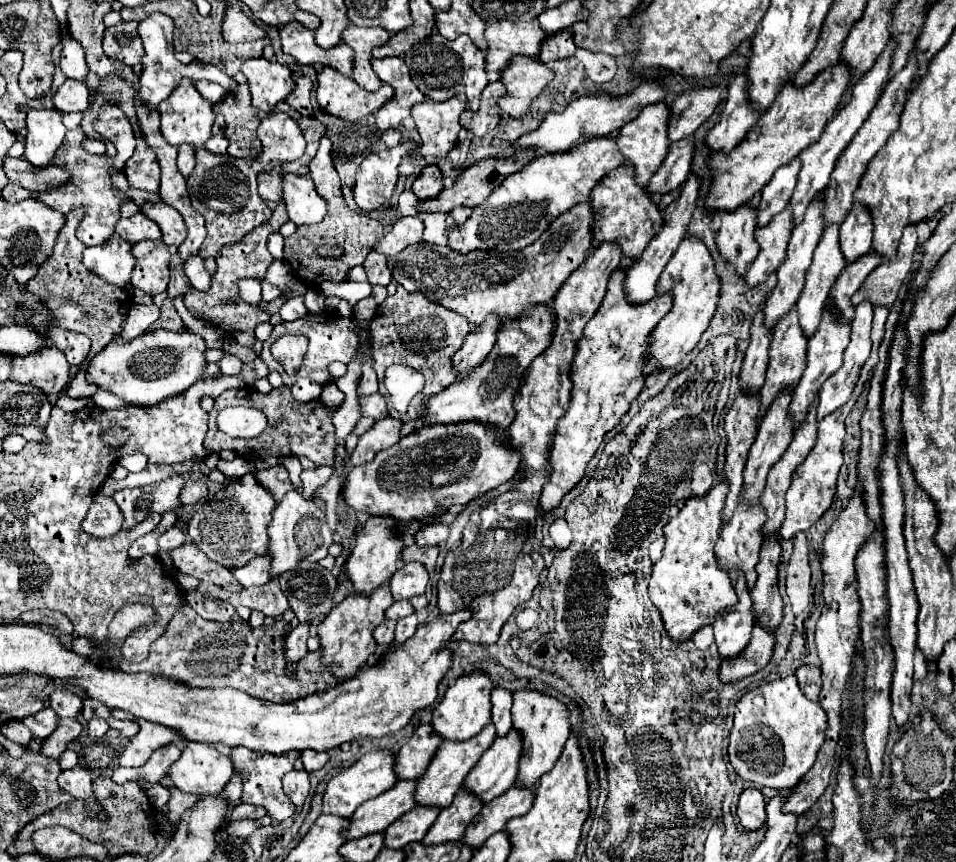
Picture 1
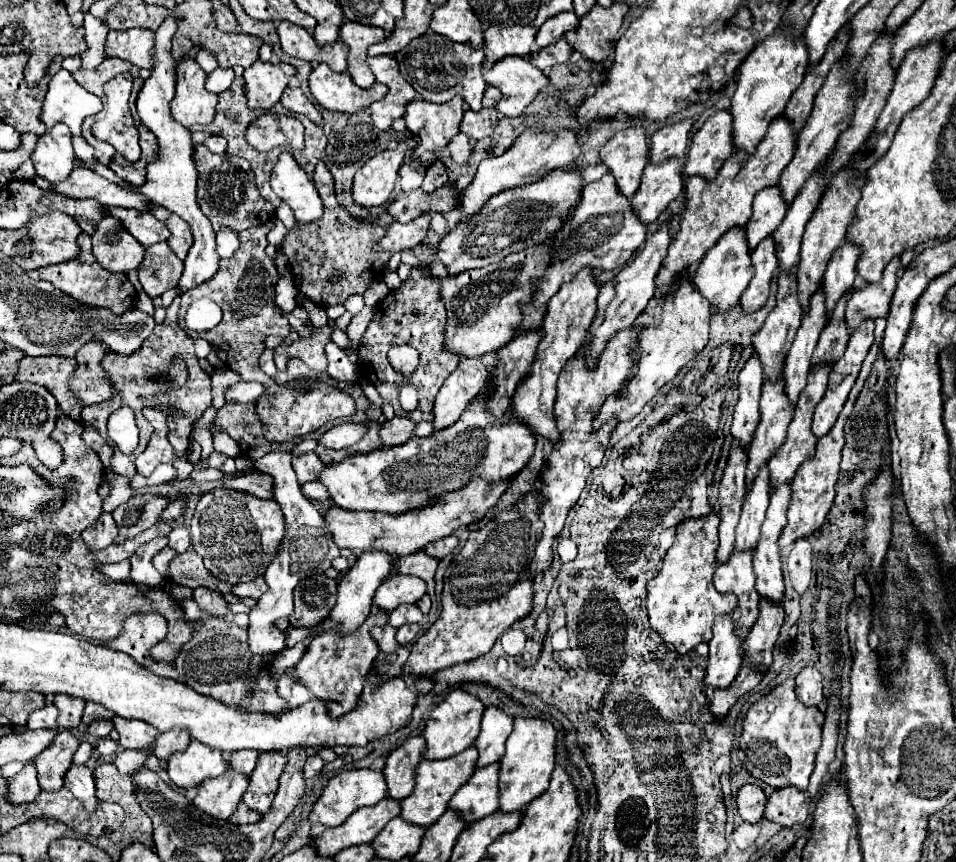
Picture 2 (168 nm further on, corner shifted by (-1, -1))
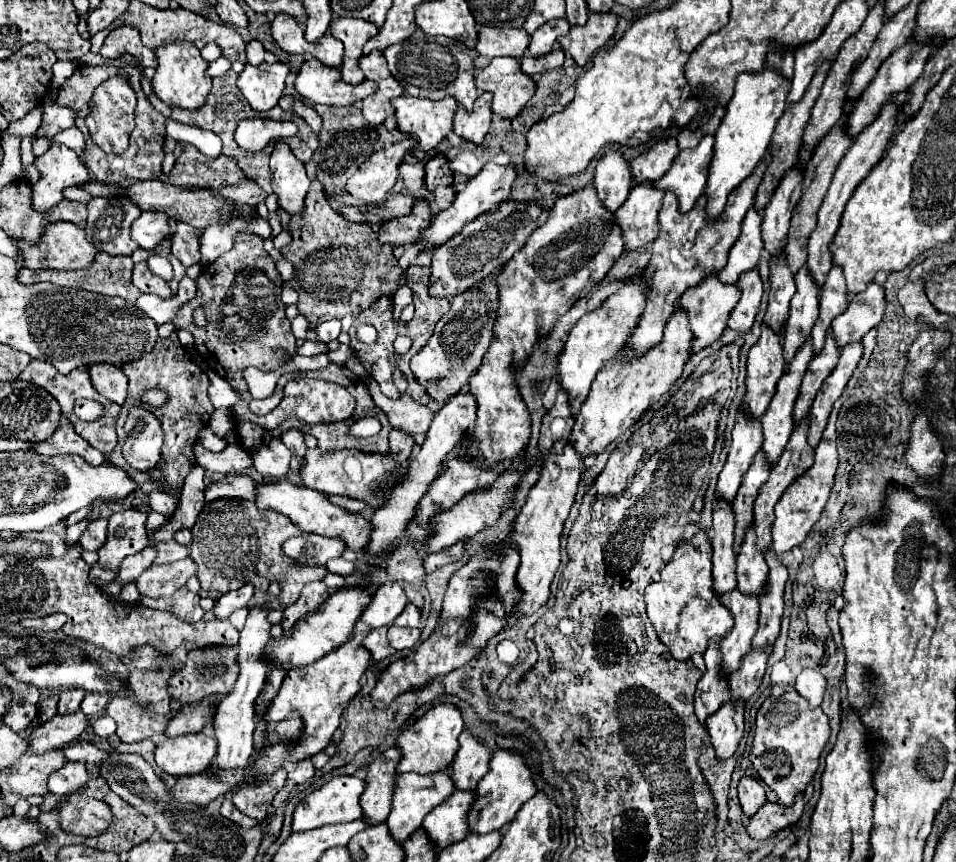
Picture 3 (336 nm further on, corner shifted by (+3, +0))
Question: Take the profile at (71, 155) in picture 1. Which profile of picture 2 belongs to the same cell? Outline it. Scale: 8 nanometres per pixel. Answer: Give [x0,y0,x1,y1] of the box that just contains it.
[60,198,108,234]

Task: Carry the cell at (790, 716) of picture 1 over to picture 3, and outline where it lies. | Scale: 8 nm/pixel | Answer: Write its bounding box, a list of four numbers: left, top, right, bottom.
[750,691,830,805]

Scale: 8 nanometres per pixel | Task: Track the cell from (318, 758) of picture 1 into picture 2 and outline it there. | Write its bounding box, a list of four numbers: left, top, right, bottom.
[304,756,324,780]

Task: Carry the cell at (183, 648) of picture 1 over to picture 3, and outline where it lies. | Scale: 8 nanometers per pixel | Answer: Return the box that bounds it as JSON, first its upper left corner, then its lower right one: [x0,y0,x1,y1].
[168,647,236,705]

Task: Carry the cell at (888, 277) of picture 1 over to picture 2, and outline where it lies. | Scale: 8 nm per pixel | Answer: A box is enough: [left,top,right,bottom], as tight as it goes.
[846,256,902,330]

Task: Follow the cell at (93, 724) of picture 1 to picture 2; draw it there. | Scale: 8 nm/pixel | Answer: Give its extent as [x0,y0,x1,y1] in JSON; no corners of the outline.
[88,720,114,740]

